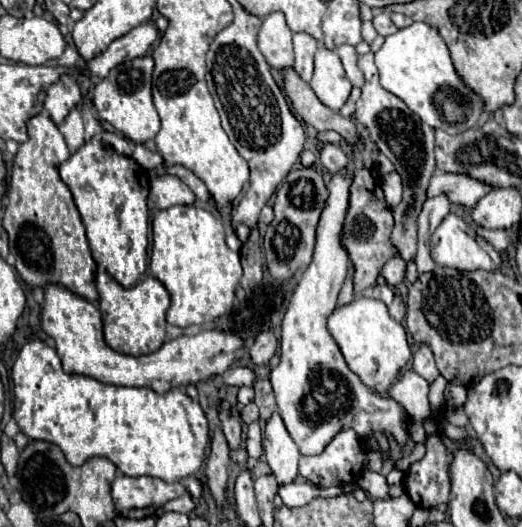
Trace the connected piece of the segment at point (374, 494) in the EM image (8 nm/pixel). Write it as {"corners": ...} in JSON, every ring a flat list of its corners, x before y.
{"corners":[[364,470,364,476,360,476,358,484,366,490,366,494,370,498,384,498,388,494,388,484,386,484,386,478,378,472,372,472,372,470]]}

